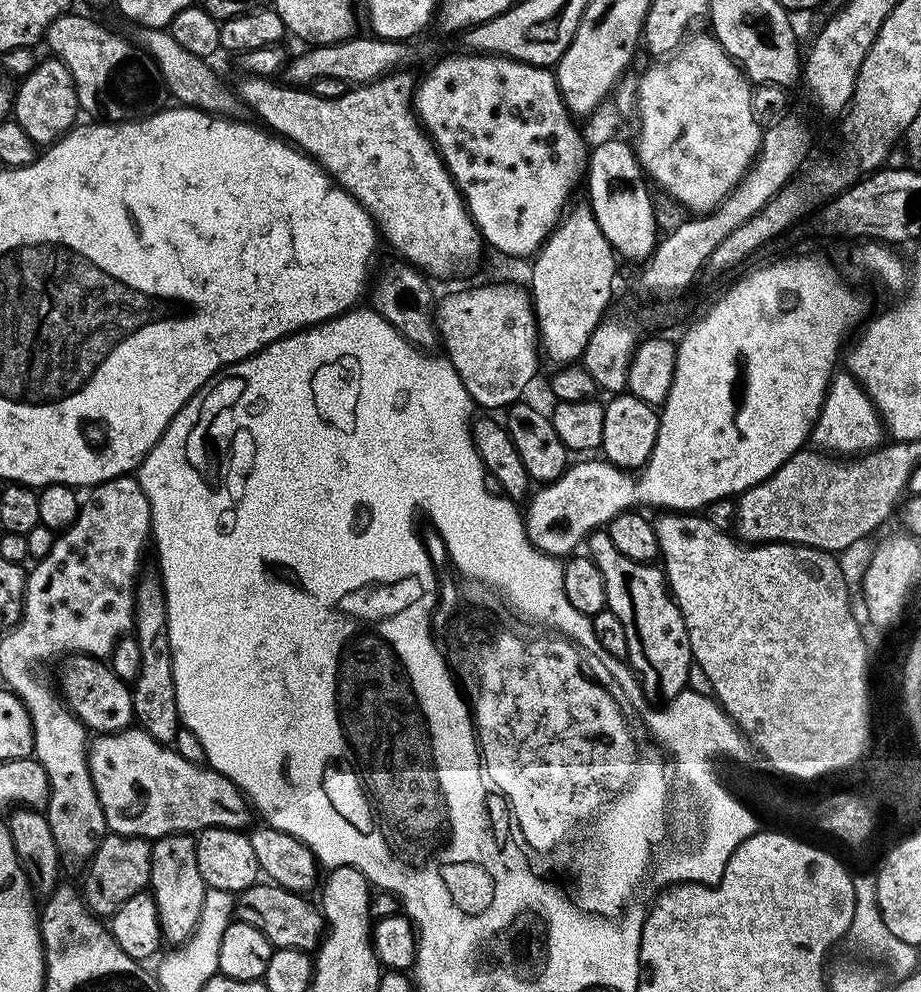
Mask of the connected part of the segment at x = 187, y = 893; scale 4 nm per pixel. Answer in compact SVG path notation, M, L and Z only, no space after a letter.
M175 832L152 841L150 895L156 903L156 919L160 921L160 934L165 945L179 946L192 937L202 914L205 891L202 870L198 870L195 835Z

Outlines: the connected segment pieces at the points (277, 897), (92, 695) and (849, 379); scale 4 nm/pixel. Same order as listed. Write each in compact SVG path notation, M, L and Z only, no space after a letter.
M257 882L239 893L233 903L235 919L255 926L265 934L273 949L298 949L312 952L319 947L326 931L323 913L305 895L286 891L271 882Z
M73 653L63 659L61 666L60 684L58 680L61 699L83 722L85 728L93 733L104 735L120 732L133 725L135 716L131 687L127 681L114 674L111 665L99 657Z
M847 370L840 371L833 375L828 384L828 393L816 419L816 424L812 427L810 440L819 451L825 454L851 458L880 447L885 439L886 429L855 376Z

